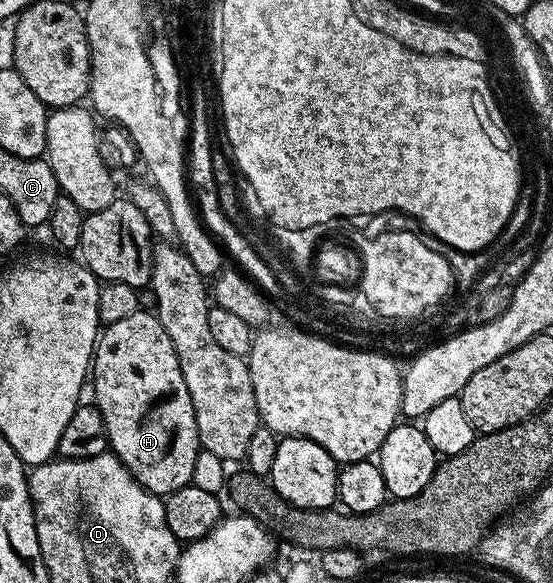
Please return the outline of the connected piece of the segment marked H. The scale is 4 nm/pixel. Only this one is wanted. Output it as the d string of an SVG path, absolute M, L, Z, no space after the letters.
M139 309L105 326L94 349L92 387L93 383L93 402L102 414L109 450L128 468L136 482L159 497L193 484L200 450L196 413L192 409L192 397L188 397L188 385L184 385L176 349L172 349L172 341L153 310Z

